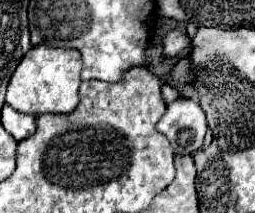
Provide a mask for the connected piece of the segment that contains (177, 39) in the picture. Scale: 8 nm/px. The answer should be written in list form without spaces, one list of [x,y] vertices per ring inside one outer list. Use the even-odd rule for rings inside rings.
[[[171,30],[165,38],[163,38],[163,54],[173,58],[177,56],[179,52],[187,50],[191,54],[193,50],[193,44],[191,44],[191,38],[187,36],[187,32],[181,32],[181,30]]]

